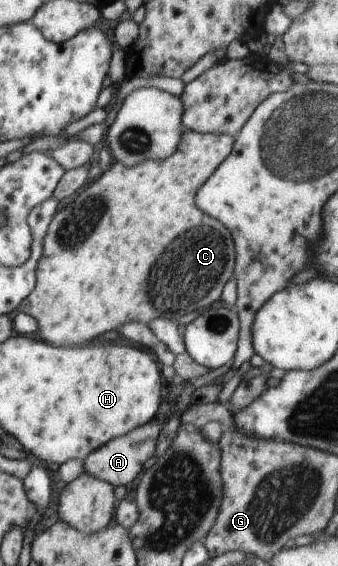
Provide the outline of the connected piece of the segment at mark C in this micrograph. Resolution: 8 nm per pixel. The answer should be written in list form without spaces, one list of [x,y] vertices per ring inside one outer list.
[[[185,130],[181,133],[181,138],[176,151],[165,160],[146,160],[141,164],[132,167],[124,167],[122,163],[116,162],[110,169],[105,171],[92,185],[78,193],[76,199],[72,199],[70,204],[66,204],[64,209],[60,209],[50,222],[46,237],[42,257],[37,267],[37,282],[32,293],[22,301],[17,311],[29,313],[38,322],[38,332],[35,336],[40,337],[52,345],[82,345],[92,341],[94,337],[114,331],[120,325],[128,321],[138,321],[138,323],[150,323],[156,317],[168,317],[173,321],[188,313],[199,313],[208,306],[220,302],[220,295],[224,285],[234,277],[235,273],[235,243],[230,237],[230,231],[214,221],[212,217],[200,213],[200,208],[196,207],[196,192],[204,185],[204,182],[218,169],[218,166],[230,155],[233,150],[235,137],[230,134],[215,134],[210,132],[197,132]]]

